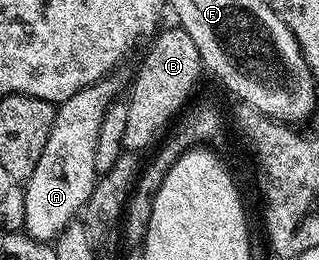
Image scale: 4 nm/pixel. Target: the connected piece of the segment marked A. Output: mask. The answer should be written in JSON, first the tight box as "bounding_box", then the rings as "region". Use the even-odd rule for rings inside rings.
{"bounding_box":[23,77,118,243],"region":[[[106,77],[93,83],[87,89],[79,89],[75,97],[67,97],[67,101],[56,104],[55,121],[51,125],[51,133],[47,137],[47,145],[43,145],[43,153],[39,153],[39,165],[35,165],[35,173],[23,184],[23,213],[25,214],[24,234],[40,243],[49,243],[57,238],[69,223],[74,222],[82,214],[93,187],[96,186],[99,173],[95,169],[95,145],[99,141],[99,125],[103,125],[103,113],[118,98],[117,83],[113,77]]]}

